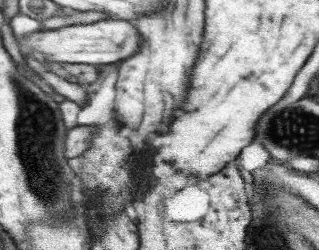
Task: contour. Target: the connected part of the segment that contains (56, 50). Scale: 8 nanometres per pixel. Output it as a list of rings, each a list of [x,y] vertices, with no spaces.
[[[120,18],[98,21],[92,24],[70,25],[59,29],[28,33],[16,37],[16,44],[22,48],[22,53],[30,52],[30,55],[40,59],[48,58],[52,62],[64,62],[66,64],[100,65],[112,64],[117,60],[132,57],[138,47],[142,45],[144,38],[138,34],[136,26],[131,21]]]

